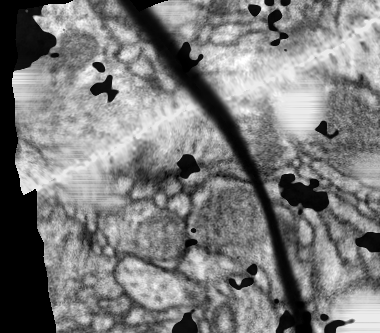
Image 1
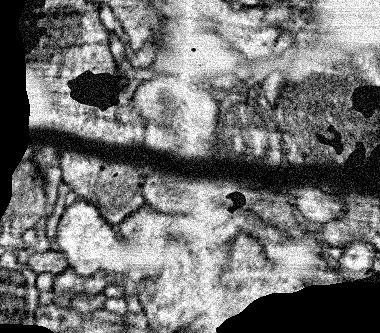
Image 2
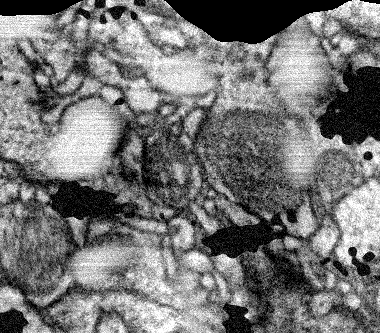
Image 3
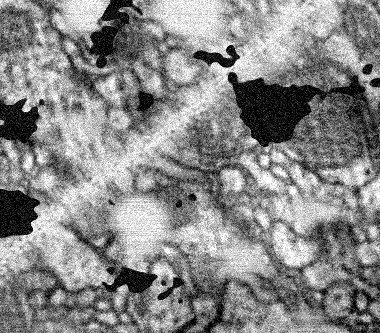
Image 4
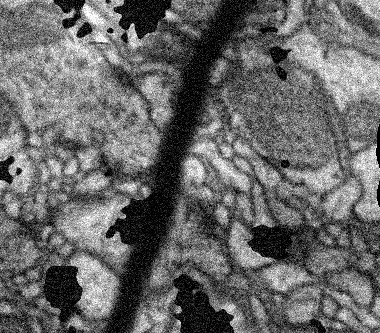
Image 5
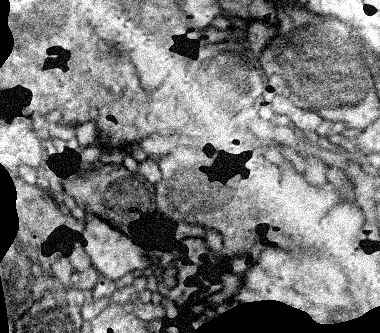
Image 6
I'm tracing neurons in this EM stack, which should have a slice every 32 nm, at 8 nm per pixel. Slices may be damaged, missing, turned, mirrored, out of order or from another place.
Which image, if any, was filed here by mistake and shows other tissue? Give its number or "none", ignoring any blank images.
none

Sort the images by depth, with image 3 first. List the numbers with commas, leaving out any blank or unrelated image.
3, 2, 4, 5, 6, 1

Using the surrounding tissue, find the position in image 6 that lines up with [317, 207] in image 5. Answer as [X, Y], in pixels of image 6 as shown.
[359, 140]

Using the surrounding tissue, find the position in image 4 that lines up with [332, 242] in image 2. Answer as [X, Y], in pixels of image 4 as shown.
[310, 286]

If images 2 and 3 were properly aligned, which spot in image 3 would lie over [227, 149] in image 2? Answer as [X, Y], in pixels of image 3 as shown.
[156, 182]

